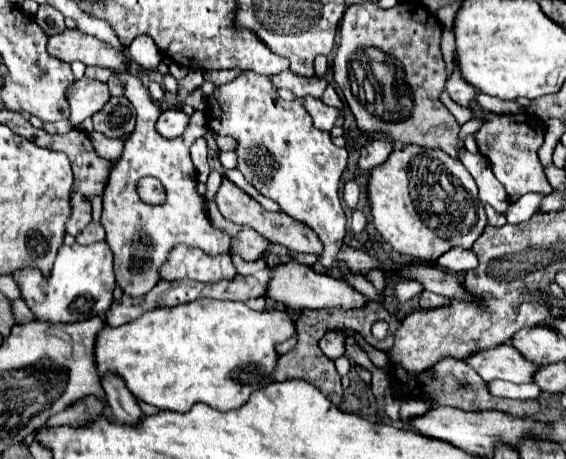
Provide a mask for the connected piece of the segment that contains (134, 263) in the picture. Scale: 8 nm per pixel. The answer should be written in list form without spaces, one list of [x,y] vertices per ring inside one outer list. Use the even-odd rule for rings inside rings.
[[[129,70],[115,72],[123,84],[125,98],[137,110],[137,126],[129,140],[125,142],[123,156],[113,166],[109,182],[103,194],[103,214],[101,226],[107,232],[107,244],[115,258],[117,286],[131,298],[147,294],[161,278],[159,268],[167,262],[167,254],[177,246],[185,244],[191,248],[201,248],[207,254],[227,254],[231,248],[229,234],[217,230],[207,214],[207,200],[197,194],[197,172],[191,162],[191,144],[205,134],[207,118],[203,112],[193,112],[189,128],[179,138],[163,138],[155,130],[161,108],[151,100],[149,90],[139,76]],[[141,176],[157,176],[167,192],[167,200],[161,206],[143,204],[135,192],[135,184]]]

